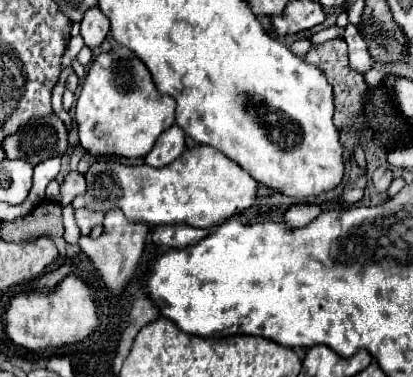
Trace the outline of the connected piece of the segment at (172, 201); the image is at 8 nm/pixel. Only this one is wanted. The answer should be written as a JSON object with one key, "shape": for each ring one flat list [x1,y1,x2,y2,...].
{"shape":[[206,144,184,150,166,168,150,168,146,164,124,166,112,158,98,158,90,164,84,176,88,188,72,200,74,208,88,208,104,214,112,208,120,208,128,220,146,222,150,228,162,224,212,228,254,206,258,190,258,182,254,182,246,170]]}

